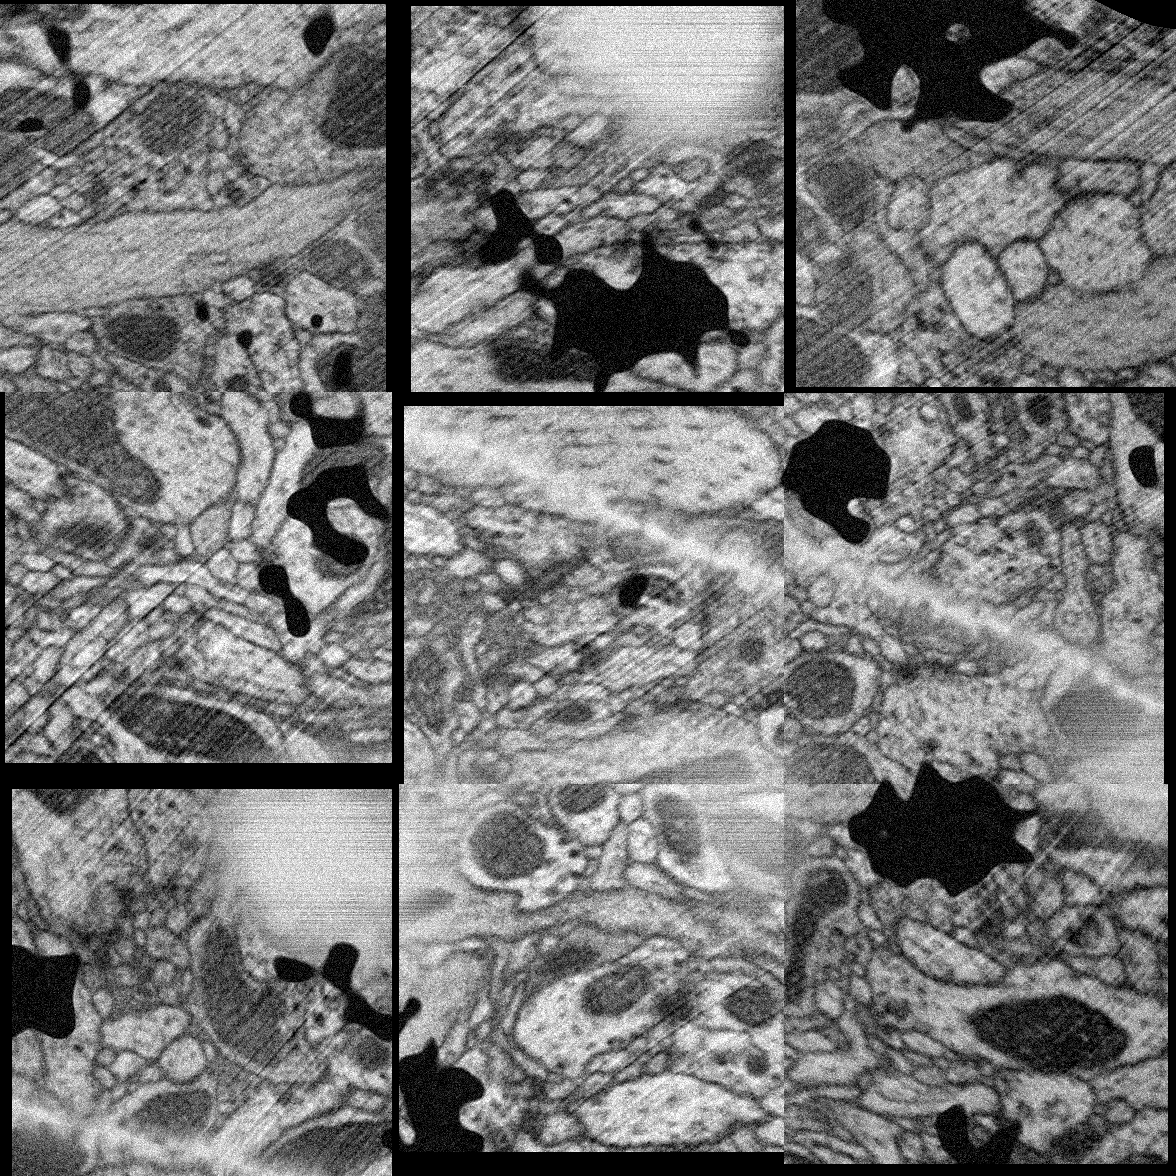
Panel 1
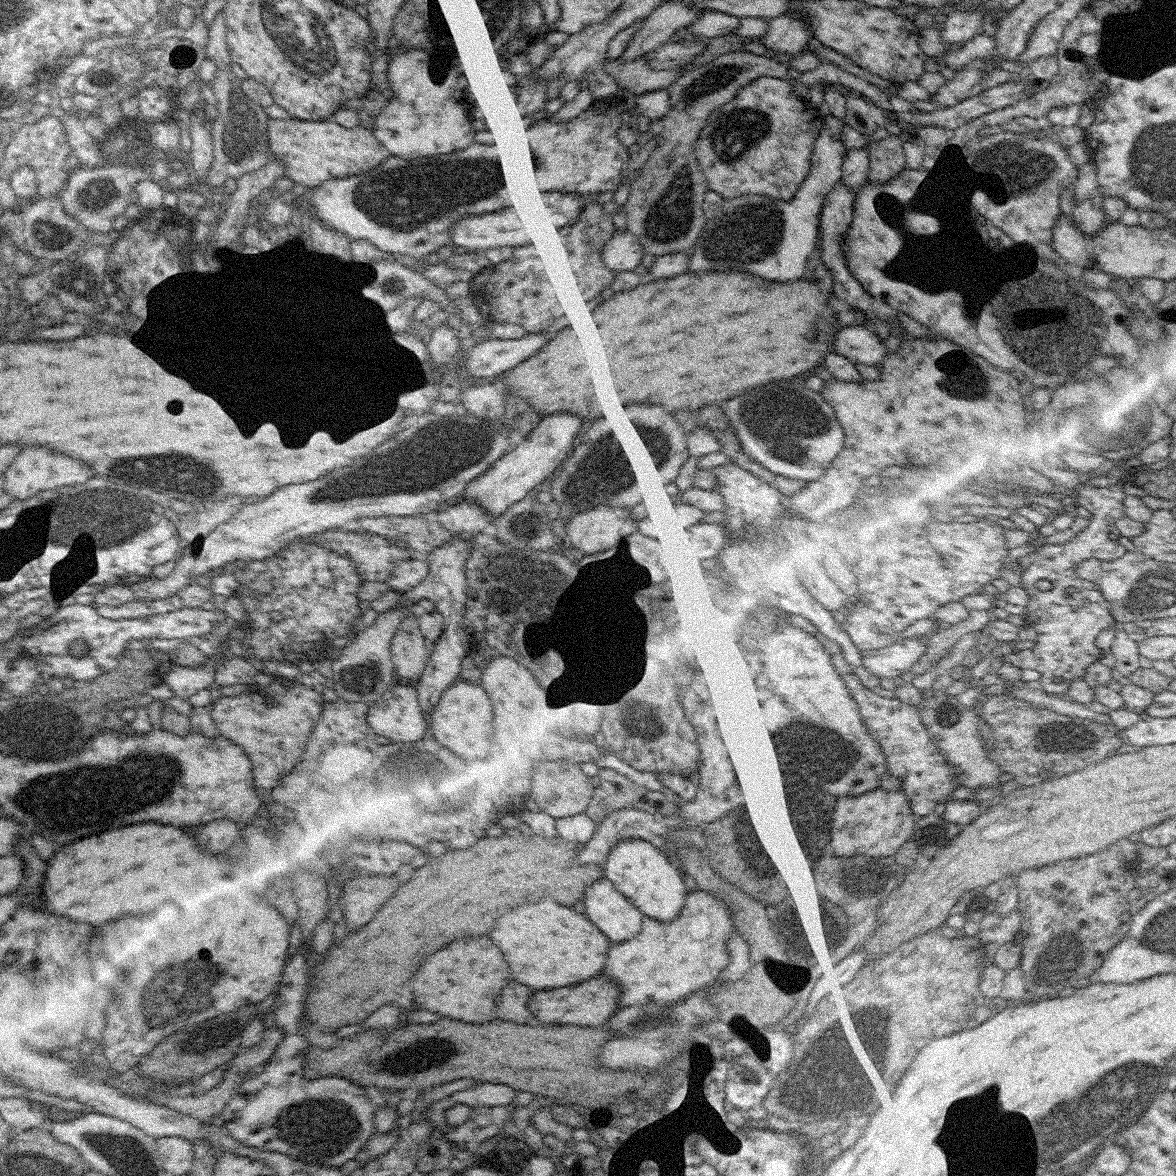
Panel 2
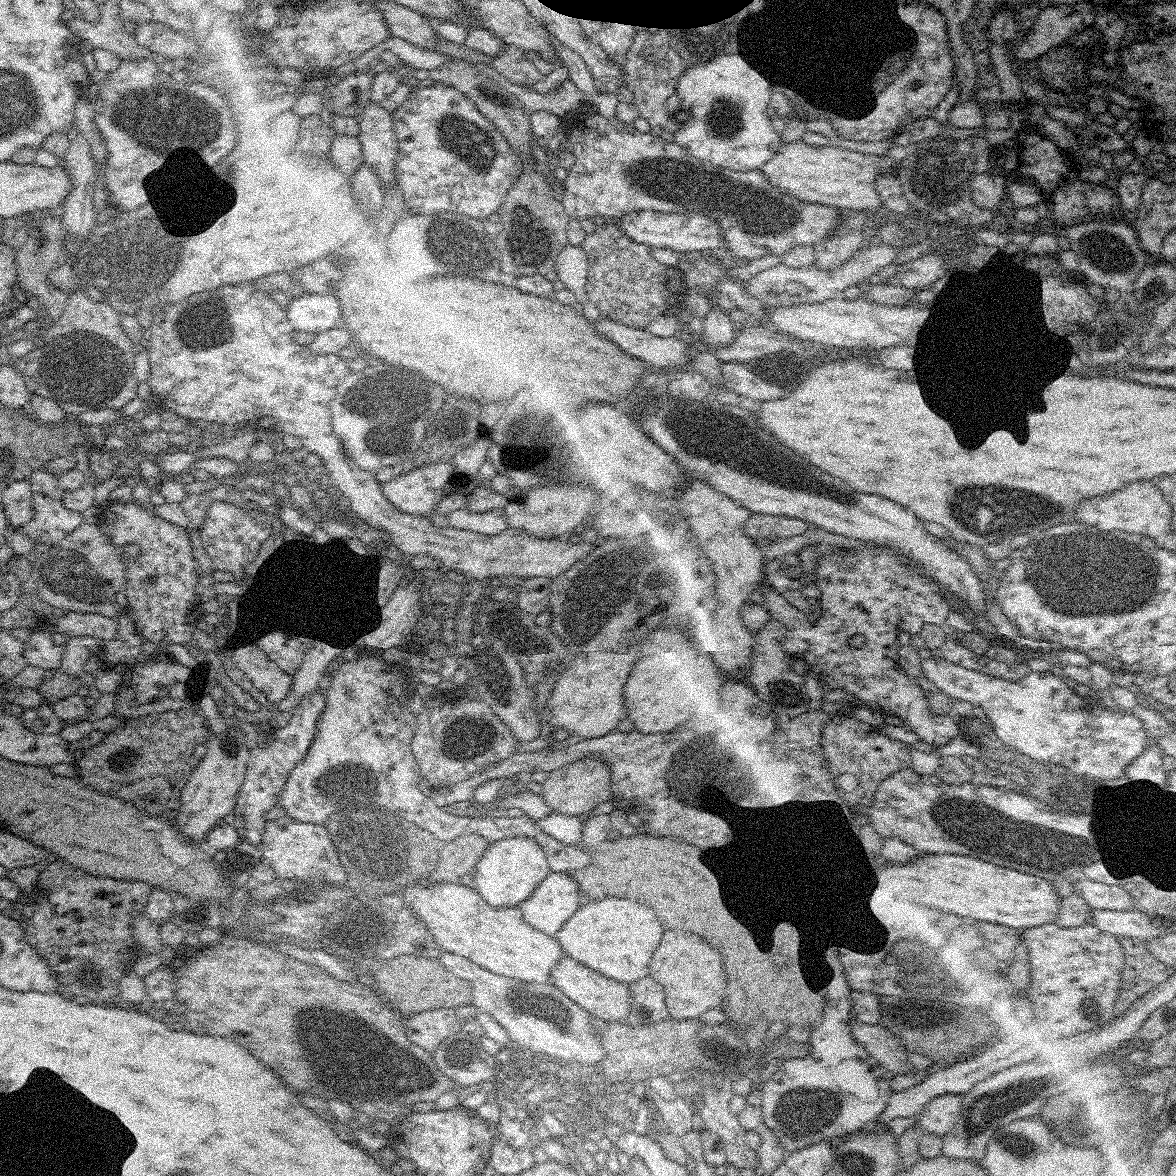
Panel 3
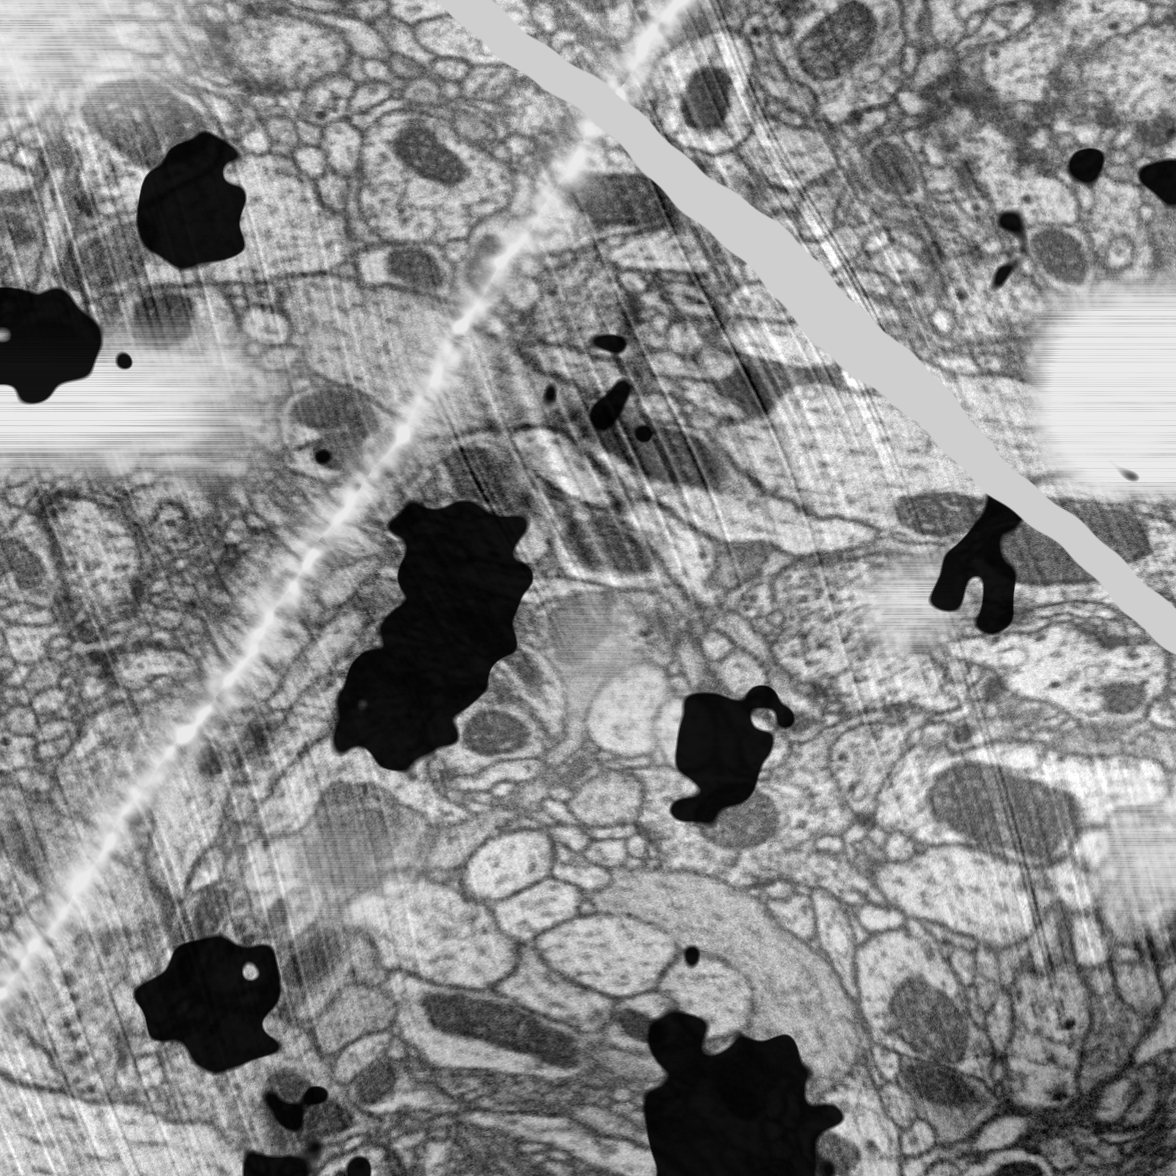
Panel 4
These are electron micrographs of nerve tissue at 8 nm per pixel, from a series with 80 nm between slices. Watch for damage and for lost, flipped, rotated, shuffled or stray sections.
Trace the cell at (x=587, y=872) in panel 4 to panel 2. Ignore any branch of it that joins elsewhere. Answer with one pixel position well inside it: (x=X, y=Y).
(x=793, y=719)

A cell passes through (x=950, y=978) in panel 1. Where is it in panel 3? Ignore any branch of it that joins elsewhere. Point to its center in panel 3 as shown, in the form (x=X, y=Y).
(x=687, y=232)

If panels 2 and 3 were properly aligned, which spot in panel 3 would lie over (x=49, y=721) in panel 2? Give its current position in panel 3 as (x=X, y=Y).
(x=1071, y=792)

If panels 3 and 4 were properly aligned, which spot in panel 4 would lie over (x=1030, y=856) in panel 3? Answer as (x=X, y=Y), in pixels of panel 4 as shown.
(x=1026, y=831)

